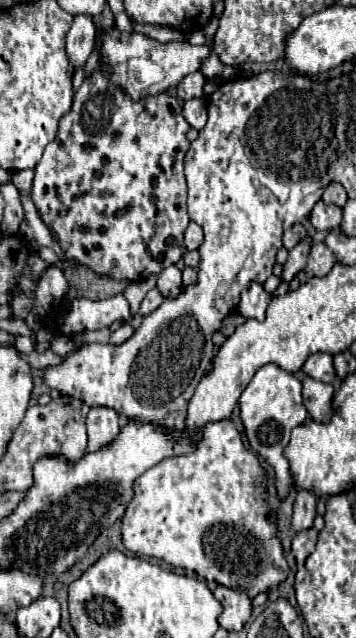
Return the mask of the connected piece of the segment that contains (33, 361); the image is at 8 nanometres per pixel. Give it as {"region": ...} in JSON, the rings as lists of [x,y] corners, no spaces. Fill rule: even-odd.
{"region":[[[47,349],[45,353],[37,353],[33,351],[31,355],[21,355],[25,361],[29,361],[29,365],[33,369],[49,369],[49,367],[57,367],[57,363],[61,363],[61,355],[57,355],[55,351]]]}

